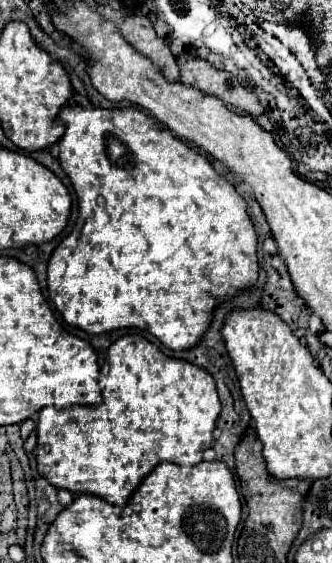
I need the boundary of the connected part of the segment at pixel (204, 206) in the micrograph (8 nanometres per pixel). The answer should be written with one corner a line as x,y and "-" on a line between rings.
64,105
60,109
58,121
66,125
64,135
58,141
58,161
64,173
70,177
72,187
78,197
78,223
76,229
66,235
60,245
54,249
48,261
48,295
56,309
62,313
64,321
84,329
86,333
98,335
120,327
138,327
156,335
162,345
168,349
190,349
198,343
206,327
210,325
212,309
222,303
226,297
236,295
240,289
250,287
258,277
258,259
256,259
256,231
246,213
246,201
234,191
234,187
220,177
206,157
198,151
176,139
166,127
162,127
154,117
144,115
138,109
100,109
100,107
82,107
82,105

